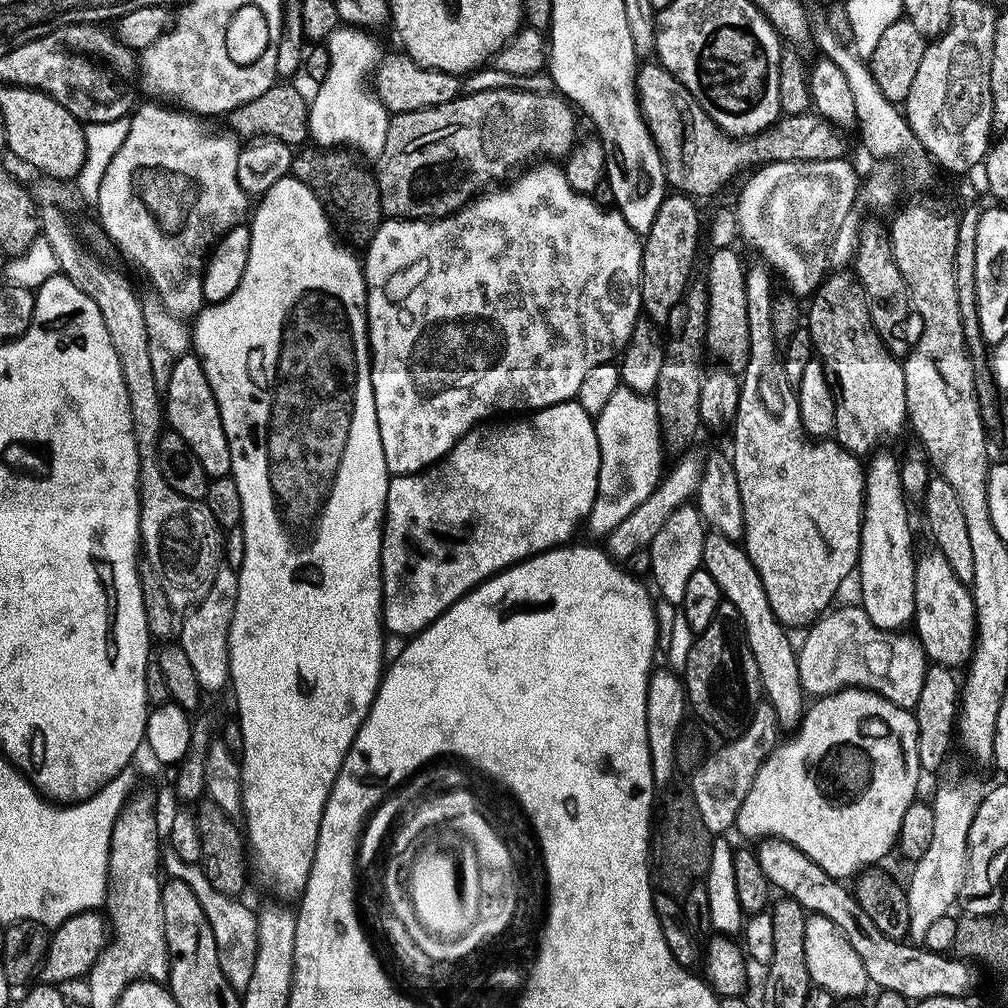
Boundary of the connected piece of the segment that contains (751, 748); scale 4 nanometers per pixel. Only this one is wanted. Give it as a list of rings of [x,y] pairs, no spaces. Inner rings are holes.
[[[764,702],[752,714],[752,723],[747,732],[727,741],[725,748],[714,751],[704,760],[702,766],[691,773],[690,791],[694,802],[698,802],[698,810],[702,814],[702,822],[713,834],[728,834],[736,828],[736,820],[740,817],[746,798],[750,798],[750,790],[754,790],[754,778],[758,778],[758,770],[767,762],[769,756],[778,747],[778,725],[776,712],[771,704]]]

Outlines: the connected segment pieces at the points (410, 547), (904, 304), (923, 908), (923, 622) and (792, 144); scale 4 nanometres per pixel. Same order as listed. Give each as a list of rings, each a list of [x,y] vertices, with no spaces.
[[[579,402],[559,404],[553,408],[543,408],[531,418],[516,418],[513,424],[492,422],[466,434],[450,450],[450,454],[440,463],[424,469],[413,476],[393,476],[388,495],[388,515],[384,525],[384,549],[382,550],[382,574],[384,575],[384,626],[393,636],[411,638],[419,636],[442,614],[452,609],[463,596],[479,588],[481,584],[492,580],[507,568],[521,564],[523,560],[531,560],[543,552],[551,552],[553,548],[562,548],[579,528],[585,527],[594,502],[597,500],[598,478],[601,476],[601,447],[595,419],[586,410],[582,410]]]
[[[866,224],[860,233],[856,258],[852,263],[853,271],[860,280],[869,301],[873,304],[871,318],[879,337],[890,350],[893,357],[899,360],[907,359],[911,352],[911,339],[902,327],[908,316],[911,317],[911,300],[908,294],[908,284],[902,278],[902,272],[893,262],[893,248],[889,229],[878,224]]]
[[[952,780],[949,784],[944,784],[940,789],[936,792],[936,800],[934,799],[934,803],[932,804],[932,809],[934,810],[934,842],[930,842],[930,850],[926,850],[926,854],[921,856],[919,860],[915,861],[914,867],[916,868],[912,872],[912,885],[909,888],[906,888],[906,904],[908,900],[908,912],[912,915],[912,926],[910,925],[910,936],[911,939],[914,938],[916,942],[924,942],[927,938],[927,934],[930,931],[930,928],[934,926],[939,919],[942,917],[949,915],[953,910],[952,907],[957,907],[958,901],[961,899],[963,890],[964,890],[964,881],[966,879],[966,873],[970,868],[970,845],[968,839],[970,838],[970,826],[974,822],[974,818],[978,814],[978,806],[984,800],[985,789],[983,787],[980,788],[980,784],[976,780]]]
[[[931,550],[916,561],[916,618],[914,632],[918,637],[924,655],[933,665],[941,668],[959,669],[959,664],[967,665],[973,655],[978,639],[978,625],[976,623],[976,598],[967,584],[956,577],[954,570],[950,570],[950,562],[938,550]]]
[[[648,62],[639,69],[636,78],[636,90],[640,97],[640,108],[644,111],[644,119],[648,121],[648,129],[658,150],[660,158],[664,163],[666,178],[669,189],[677,193],[693,198],[700,196],[716,196],[739,172],[755,169],[757,166],[764,166],[776,163],[824,163],[831,160],[843,160],[849,154],[848,148],[844,145],[841,129],[829,123],[819,114],[809,114],[807,116],[789,116],[781,119],[772,125],[766,132],[758,136],[750,136],[746,140],[738,140],[727,136],[718,125],[710,119],[702,106],[674,78],[665,68],[661,68],[659,63]]]

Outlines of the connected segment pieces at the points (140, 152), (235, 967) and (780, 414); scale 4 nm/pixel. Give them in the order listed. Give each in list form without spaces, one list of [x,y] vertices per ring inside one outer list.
[[[160,102],[144,103],[135,109],[127,125],[128,137],[114,152],[113,161],[102,182],[98,210],[105,234],[148,275],[156,291],[156,300],[144,304],[144,313],[154,378],[157,387],[164,390],[168,387],[176,363],[193,351],[194,332],[189,321],[199,316],[206,307],[204,270],[208,267],[208,258],[216,243],[230,229],[243,225],[249,219],[250,197],[238,182],[242,144],[235,135],[223,136],[220,132],[211,132],[204,125],[207,123],[196,114]]]
[[[174,854],[165,855],[162,864],[166,872],[168,868],[167,875],[171,879],[186,882],[186,886],[190,886],[194,894],[198,894],[198,902],[202,902],[202,910],[206,912],[206,918],[210,922],[210,930],[214,930],[214,942],[218,944],[222,974],[226,974],[235,992],[247,992],[254,978],[254,966],[258,962],[260,949],[260,922],[257,913],[252,913],[246,905],[240,904],[244,902],[239,899],[216,892],[214,886],[210,886],[210,878],[206,878],[203,867],[182,862]]]
[[[764,262],[760,264],[749,263],[746,268],[746,298],[748,299],[748,313],[750,314],[750,362],[742,373],[740,385],[740,405],[734,423],[736,437],[732,444],[736,447],[736,453],[731,453],[730,459],[734,470],[738,474],[738,490],[742,490],[742,510],[746,514],[746,526],[744,527],[744,539],[742,547],[748,553],[750,562],[754,562],[754,570],[758,570],[758,578],[762,578],[762,586],[766,586],[766,598],[770,598],[770,606],[774,606],[774,614],[779,618],[781,624],[789,630],[801,628],[807,629],[817,623],[837,603],[836,595],[840,587],[848,580],[848,575],[857,571],[860,562],[860,539],[862,538],[862,526],[864,525],[864,490],[866,487],[866,468],[861,457],[848,452],[840,444],[831,439],[821,439],[817,442],[804,429],[802,414],[800,413],[800,397],[797,389],[792,388],[786,378],[784,361],[781,352],[775,346],[774,326],[771,324],[773,315],[771,310],[774,307],[772,290],[772,276],[768,273],[769,265]]]

